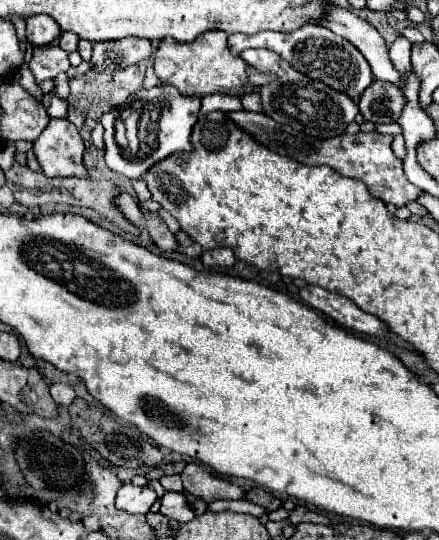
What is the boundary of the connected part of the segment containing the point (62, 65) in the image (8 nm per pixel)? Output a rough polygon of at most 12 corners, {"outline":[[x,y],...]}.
{"outline":[[60,45],[34,47],[28,67],[38,83],[70,69]]}

